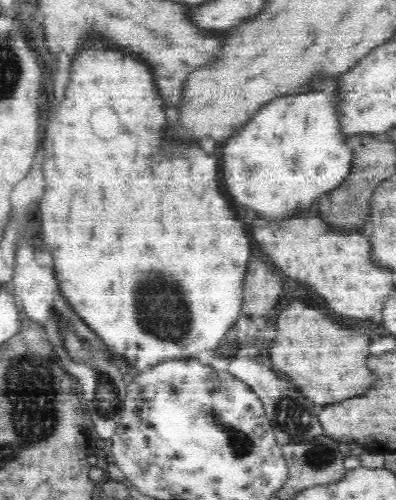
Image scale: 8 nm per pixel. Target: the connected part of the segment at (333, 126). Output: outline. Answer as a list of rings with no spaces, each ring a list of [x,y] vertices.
[[[336,79],[334,80],[326,80],[320,82],[315,85],[312,93],[304,93],[300,95],[292,95],[292,97],[282,97],[282,99],[278,99],[278,101],[272,101],[272,103],[268,103],[268,105],[264,105],[258,113],[256,113],[256,117],[242,129],[242,133],[238,135],[238,137],[230,137],[228,139],[228,143],[224,145],[224,149],[222,149],[222,169],[220,169],[220,173],[222,173],[222,181],[226,181],[226,185],[224,185],[224,189],[226,189],[226,193],[238,203],[238,205],[242,205],[242,207],[250,207],[250,209],[254,209],[262,219],[284,219],[284,217],[292,217],[294,214],[293,211],[300,208],[306,208],[309,206],[314,206],[316,203],[316,199],[330,192],[331,189],[339,189],[341,183],[350,175],[350,161],[352,161],[352,152],[348,148],[346,148],[345,139],[342,134],[340,134],[340,128],[338,128],[338,122],[336,122],[336,114],[334,114],[334,102],[332,102],[332,93],[334,93]]]

